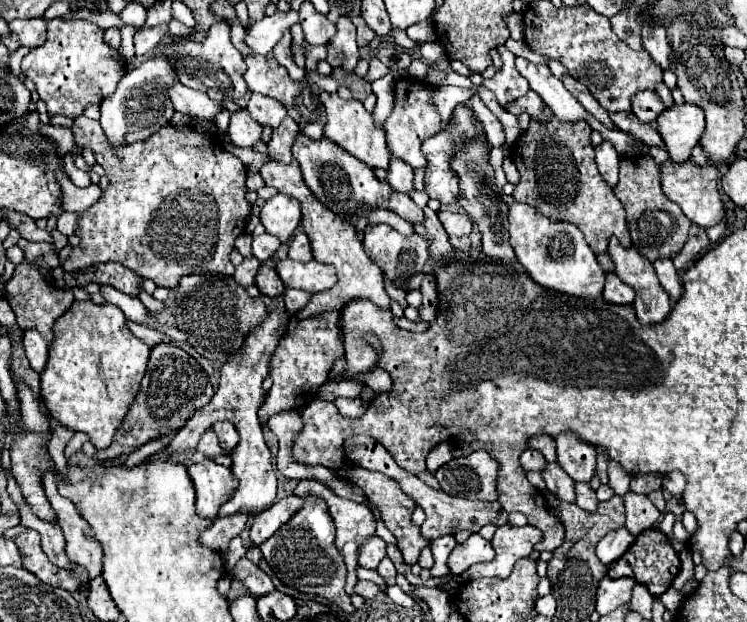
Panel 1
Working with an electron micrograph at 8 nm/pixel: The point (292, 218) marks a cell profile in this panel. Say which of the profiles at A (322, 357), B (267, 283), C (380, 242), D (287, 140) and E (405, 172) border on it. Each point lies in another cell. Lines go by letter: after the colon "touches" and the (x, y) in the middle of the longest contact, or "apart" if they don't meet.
A: touches (296, 200)
B: apart
C: apart
D: apart
E: apart

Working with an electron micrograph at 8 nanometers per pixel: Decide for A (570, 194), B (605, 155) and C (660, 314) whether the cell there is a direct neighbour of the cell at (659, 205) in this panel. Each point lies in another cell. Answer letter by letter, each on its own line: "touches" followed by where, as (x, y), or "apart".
A: touches (624, 216)
B: touches (618, 173)
C: touches (642, 255)

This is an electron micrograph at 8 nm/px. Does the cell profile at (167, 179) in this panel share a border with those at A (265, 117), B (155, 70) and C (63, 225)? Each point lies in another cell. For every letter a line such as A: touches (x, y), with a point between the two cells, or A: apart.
A: apart
B: touches (127, 143)
C: touches (78, 223)

